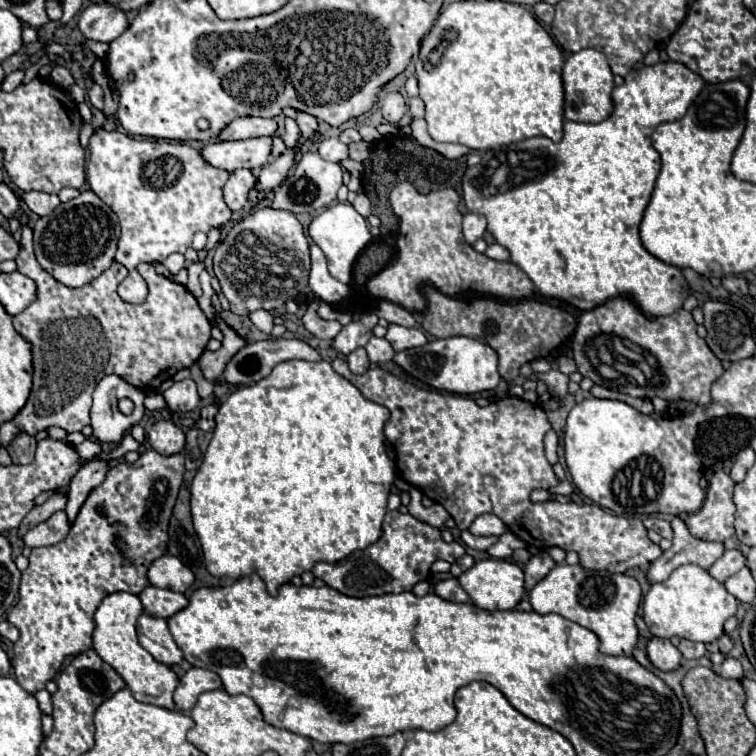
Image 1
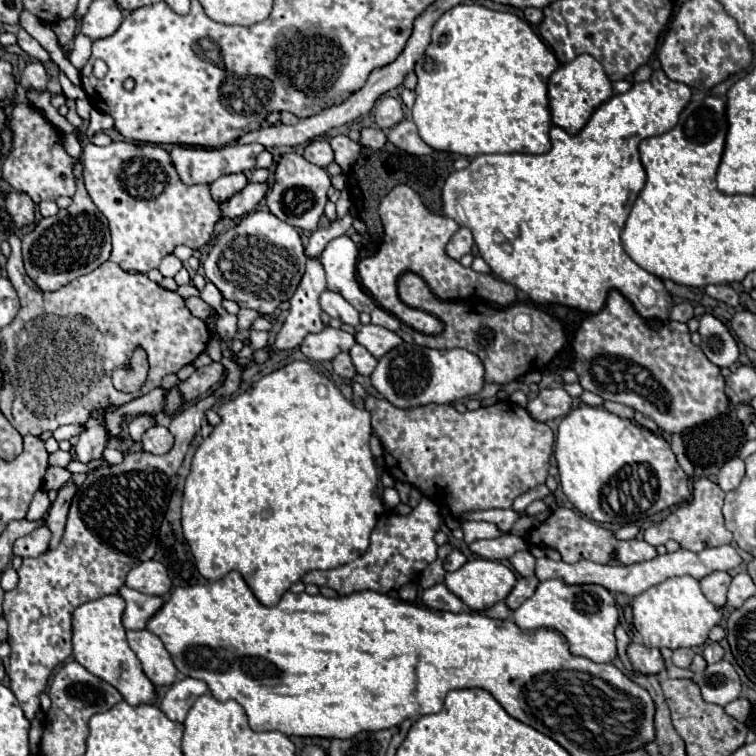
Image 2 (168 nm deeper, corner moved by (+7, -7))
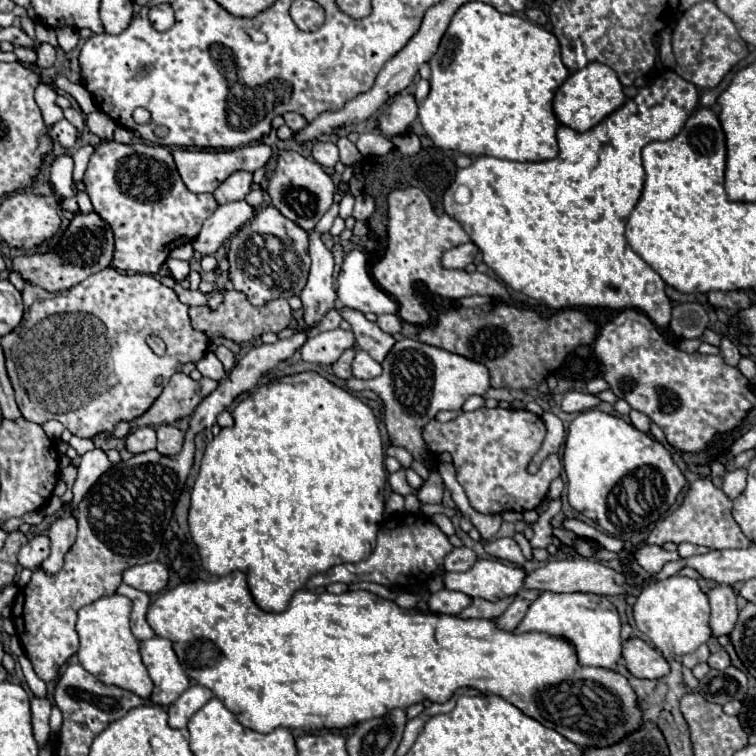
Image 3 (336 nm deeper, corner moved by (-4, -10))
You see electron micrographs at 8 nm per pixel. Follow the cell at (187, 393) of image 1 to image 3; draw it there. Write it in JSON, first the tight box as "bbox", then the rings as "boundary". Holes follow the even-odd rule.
{"bbox":[125,426,157,454],"boundary":[[[145,426],[145,428],[135,428],[127,434],[125,438],[125,450],[131,452],[131,454],[141,454],[141,452],[147,452],[147,450],[153,450],[157,444],[157,438],[155,438],[155,430]]]}

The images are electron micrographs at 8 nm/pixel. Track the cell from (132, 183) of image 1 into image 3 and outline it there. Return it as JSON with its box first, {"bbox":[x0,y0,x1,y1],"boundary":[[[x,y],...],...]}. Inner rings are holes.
{"bbox":[83,142,217,274],"boundary":[[[101,142],[91,154],[89,166],[83,176],[85,192],[93,202],[93,212],[101,216],[101,220],[115,234],[115,252],[113,266],[123,272],[141,272],[141,274],[157,274],[161,264],[167,260],[169,252],[181,244],[191,242],[201,224],[215,212],[217,202],[213,194],[193,194],[183,184],[173,156],[165,146],[147,146],[147,158],[139,154],[131,144],[121,142]]]}

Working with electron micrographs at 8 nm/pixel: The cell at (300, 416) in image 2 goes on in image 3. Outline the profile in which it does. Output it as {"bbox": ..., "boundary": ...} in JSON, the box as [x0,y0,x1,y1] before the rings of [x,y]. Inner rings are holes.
{"bbox":[189,372,387,612],"boundary":[[[301,372],[293,376],[283,376],[279,380],[273,380],[265,386],[259,386],[253,394],[241,400],[233,410],[233,428],[221,428],[221,432],[209,442],[205,448],[201,470],[195,480],[195,486],[191,490],[191,506],[189,506],[189,530],[191,538],[199,550],[201,564],[207,572],[215,576],[225,576],[231,570],[241,570],[247,574],[247,586],[251,590],[251,596],[259,608],[265,612],[283,612],[291,600],[291,596],[305,586],[305,582],[319,574],[329,570],[335,564],[343,562],[361,562],[375,550],[375,536],[379,530],[379,520],[383,520],[383,506],[385,506],[385,482],[387,482],[387,470],[385,470],[385,450],[381,442],[381,432],[377,426],[377,418],[369,406],[365,406],[359,398],[351,396],[347,390],[333,386],[317,372]]]}

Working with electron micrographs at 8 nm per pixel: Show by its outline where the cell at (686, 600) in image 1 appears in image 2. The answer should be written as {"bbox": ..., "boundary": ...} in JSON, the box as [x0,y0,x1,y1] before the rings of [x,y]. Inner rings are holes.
{"bbox":[632,577,722,649],"boundary":[[[670,577],[648,591],[640,593],[634,597],[632,603],[632,613],[634,613],[634,627],[642,635],[644,645],[648,647],[670,647],[670,649],[680,649],[680,647],[702,647],[708,641],[708,633],[714,625],[722,621],[722,609],[712,605],[700,589],[700,583],[690,577]]]}

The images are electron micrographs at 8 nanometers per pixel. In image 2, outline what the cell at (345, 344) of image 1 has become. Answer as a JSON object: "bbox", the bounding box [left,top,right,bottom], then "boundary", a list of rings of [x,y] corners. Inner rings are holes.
{"bbox":[300,327,356,361],"boundary":[[[326,327],[322,333],[308,335],[300,345],[300,349],[310,361],[332,361],[338,353],[350,351],[354,343],[356,343],[354,335],[342,329]]]}

